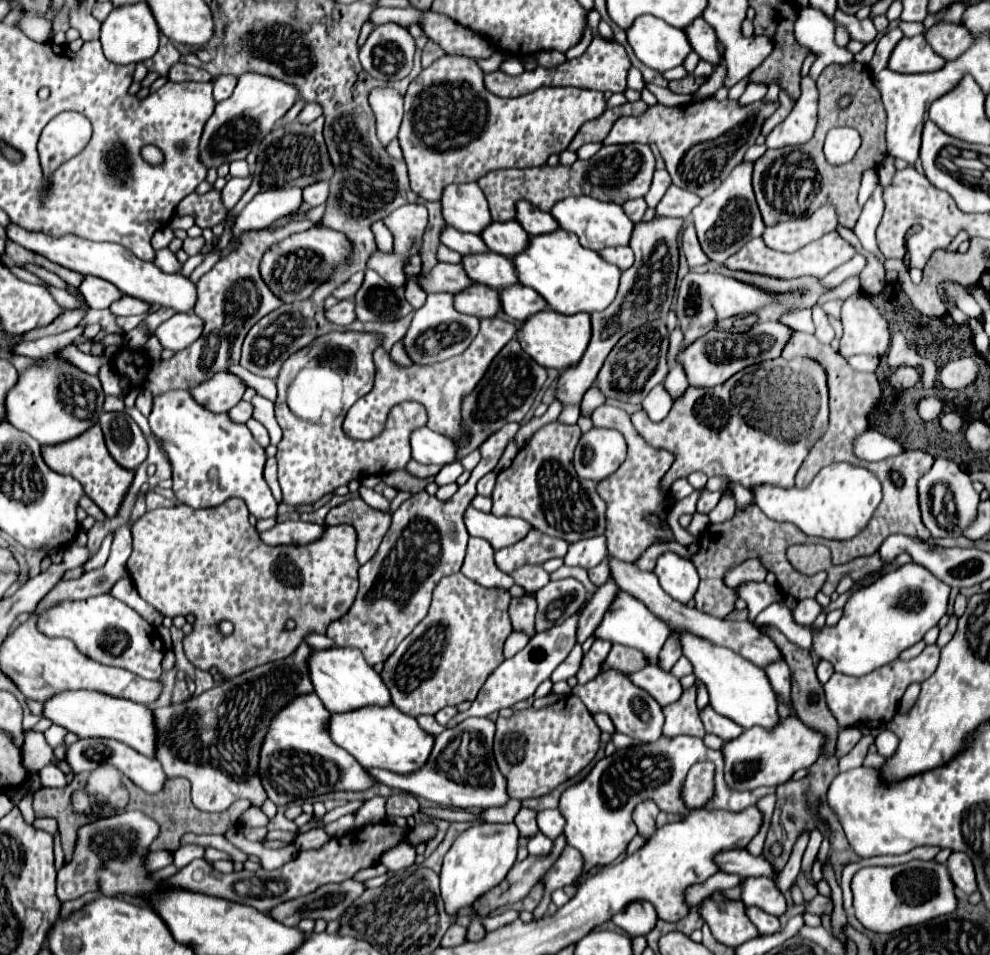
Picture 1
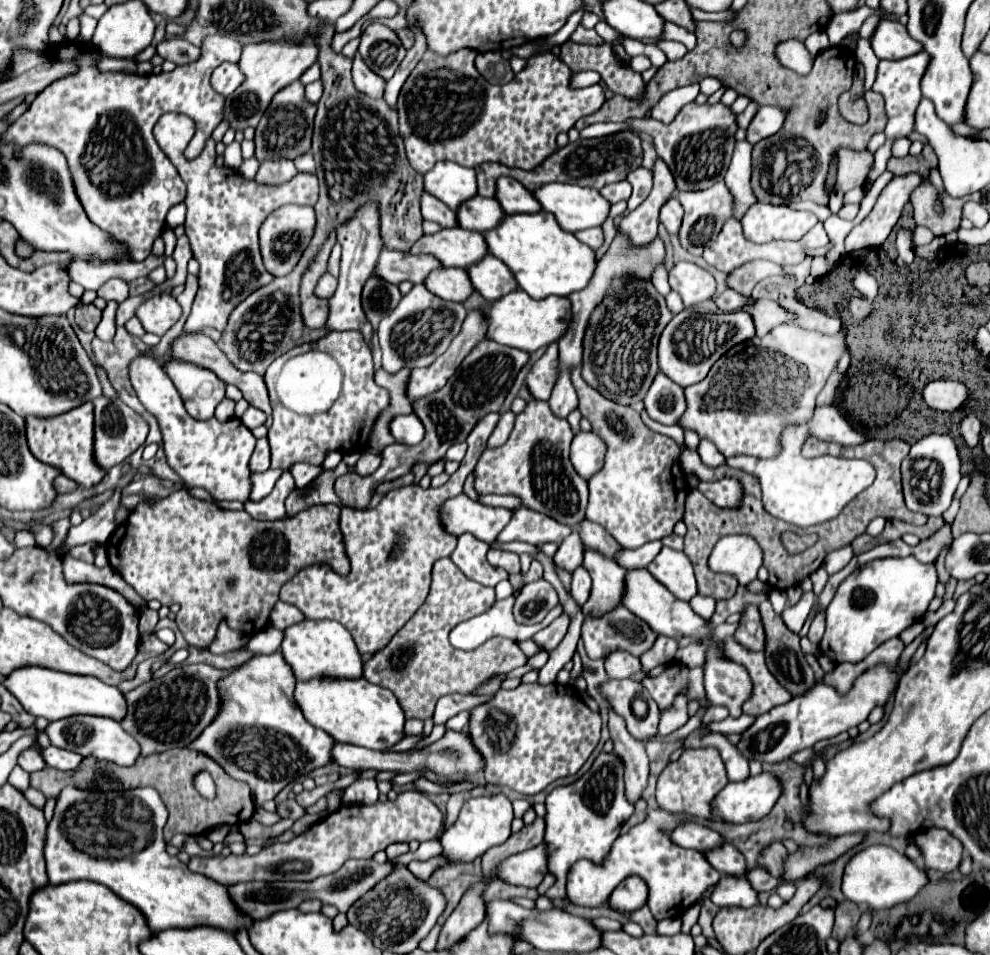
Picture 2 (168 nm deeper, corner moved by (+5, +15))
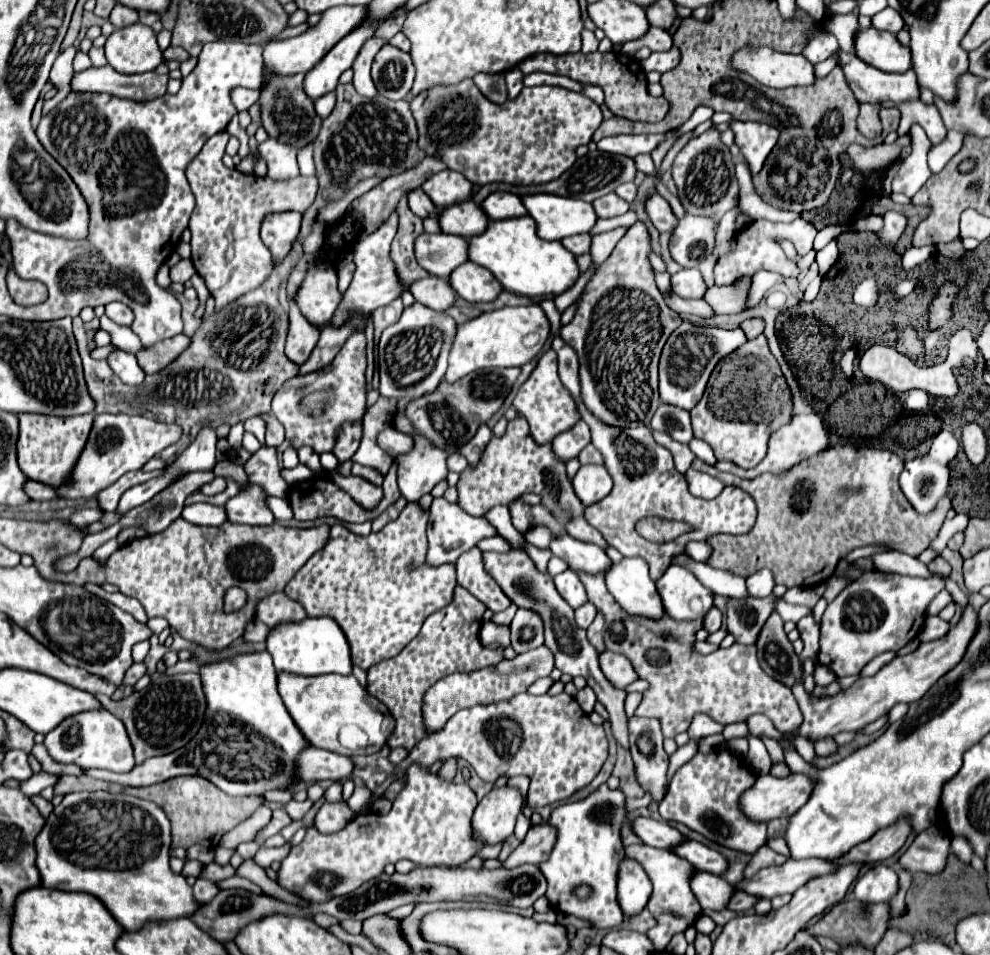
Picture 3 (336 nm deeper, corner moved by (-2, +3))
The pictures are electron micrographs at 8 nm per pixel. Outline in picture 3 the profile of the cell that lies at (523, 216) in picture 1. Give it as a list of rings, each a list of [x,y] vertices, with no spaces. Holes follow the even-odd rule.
[[[493,192],[479,206],[489,220],[505,220],[507,216],[527,214],[525,206],[521,204],[521,198],[509,192]]]

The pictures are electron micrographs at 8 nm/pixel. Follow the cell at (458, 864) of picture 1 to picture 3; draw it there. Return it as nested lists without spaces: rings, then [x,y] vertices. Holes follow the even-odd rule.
[[[501,786],[491,788],[489,794],[479,802],[473,814],[473,830],[475,836],[485,844],[497,844],[507,840],[513,834],[515,818],[521,810],[523,794],[519,788]]]

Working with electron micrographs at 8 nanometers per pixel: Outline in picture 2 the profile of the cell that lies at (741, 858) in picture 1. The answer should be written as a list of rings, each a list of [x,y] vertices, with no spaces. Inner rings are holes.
[[[684,824],[674,830],[674,842],[682,848],[692,848],[704,854],[722,848],[726,844],[726,838],[702,824]]]

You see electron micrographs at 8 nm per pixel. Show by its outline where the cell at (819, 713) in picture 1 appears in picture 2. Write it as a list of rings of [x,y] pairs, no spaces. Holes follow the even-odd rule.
[[[764,600],[760,606],[758,606],[760,614],[762,614],[762,624],[766,628],[766,664],[770,668],[770,672],[774,674],[774,678],[792,694],[792,696],[798,696],[798,694],[804,694],[808,692],[814,684],[816,684],[816,678],[814,678],[814,672],[810,668],[810,664],[806,662],[804,658],[804,652],[800,648],[800,636],[794,634],[792,630],[786,628],[784,620],[780,618],[780,614],[776,614],[770,606],[768,600]]]

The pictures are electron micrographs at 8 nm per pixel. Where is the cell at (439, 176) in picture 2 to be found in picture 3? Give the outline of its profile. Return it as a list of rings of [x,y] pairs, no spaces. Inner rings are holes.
[[[443,170],[443,172],[437,172],[435,176],[429,176],[421,184],[421,188],[433,200],[433,204],[447,208],[451,204],[469,200],[473,184],[459,172]]]

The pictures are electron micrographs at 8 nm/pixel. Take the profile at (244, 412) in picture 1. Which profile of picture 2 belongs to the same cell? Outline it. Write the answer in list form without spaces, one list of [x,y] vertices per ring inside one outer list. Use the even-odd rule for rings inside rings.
[[[224,398],[218,406],[216,406],[216,418],[218,420],[230,420],[230,418],[234,418],[234,406],[236,406],[236,402],[234,400],[230,400],[230,398]]]

